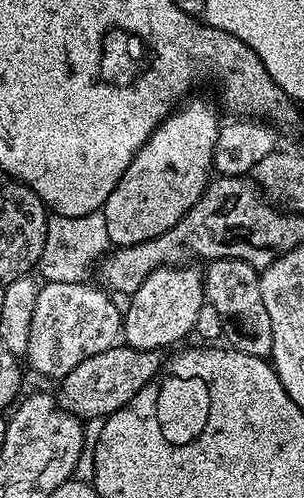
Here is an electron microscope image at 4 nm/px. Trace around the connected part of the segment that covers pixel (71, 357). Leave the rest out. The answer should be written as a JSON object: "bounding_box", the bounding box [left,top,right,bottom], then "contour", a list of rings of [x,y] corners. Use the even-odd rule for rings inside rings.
{"bounding_box":[25,282,122,381],"contour":[[[46,282],[39,288],[25,357],[39,374],[54,381],[62,380],[82,361],[114,346],[120,338],[122,310],[111,301],[112,296],[106,290],[89,284]]]}

